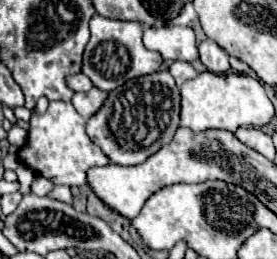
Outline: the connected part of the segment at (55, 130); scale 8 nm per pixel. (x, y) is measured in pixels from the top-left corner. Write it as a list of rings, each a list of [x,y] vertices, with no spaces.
[[[49,102],[45,114],[31,116],[29,140],[19,152],[19,160],[27,164],[35,174],[51,178],[55,184],[65,186],[83,186],[87,184],[87,170],[93,166],[107,166],[109,158],[87,138],[85,118],[77,114],[69,102]]]

